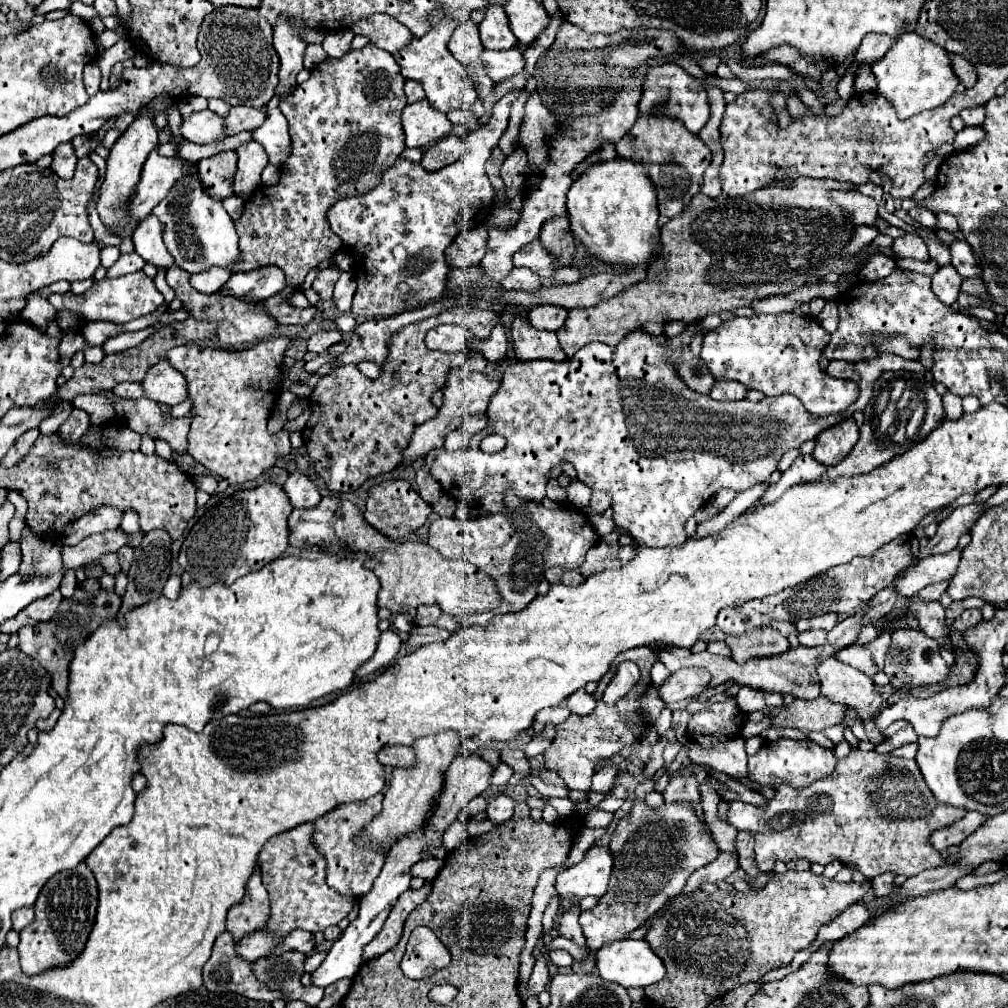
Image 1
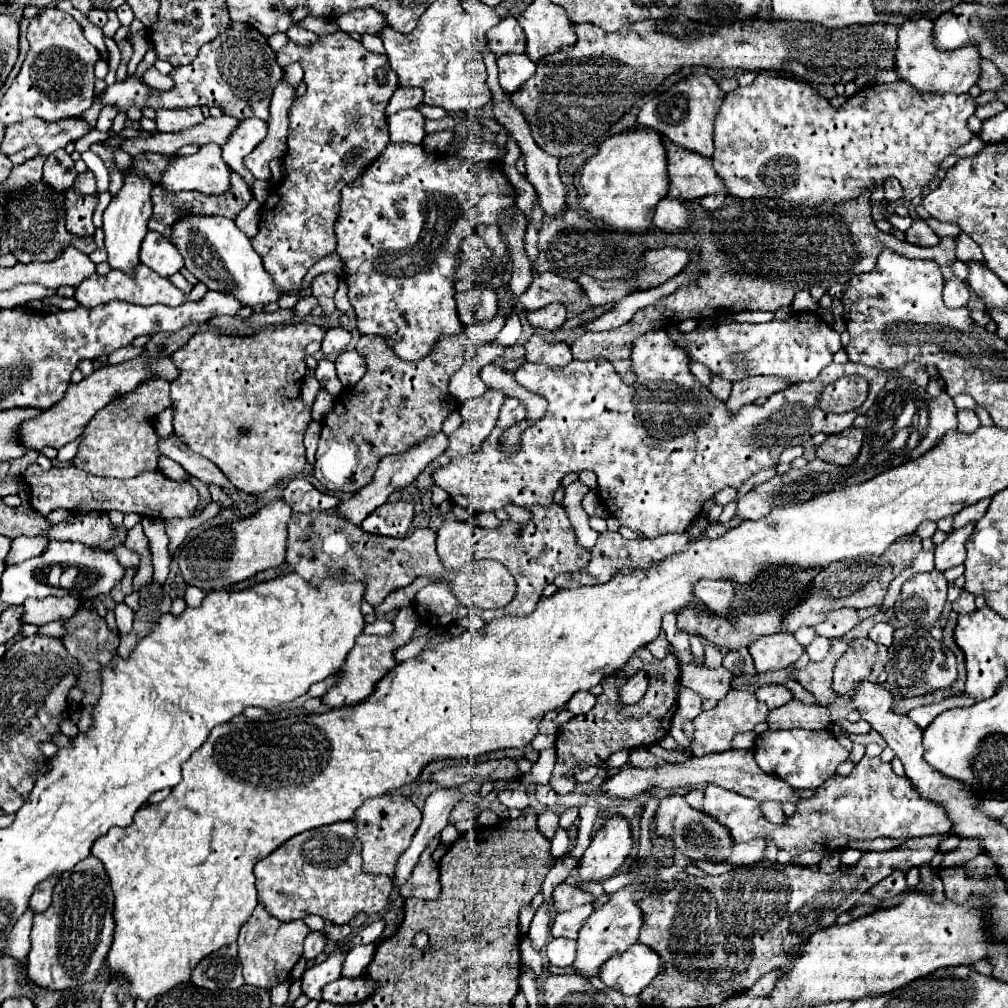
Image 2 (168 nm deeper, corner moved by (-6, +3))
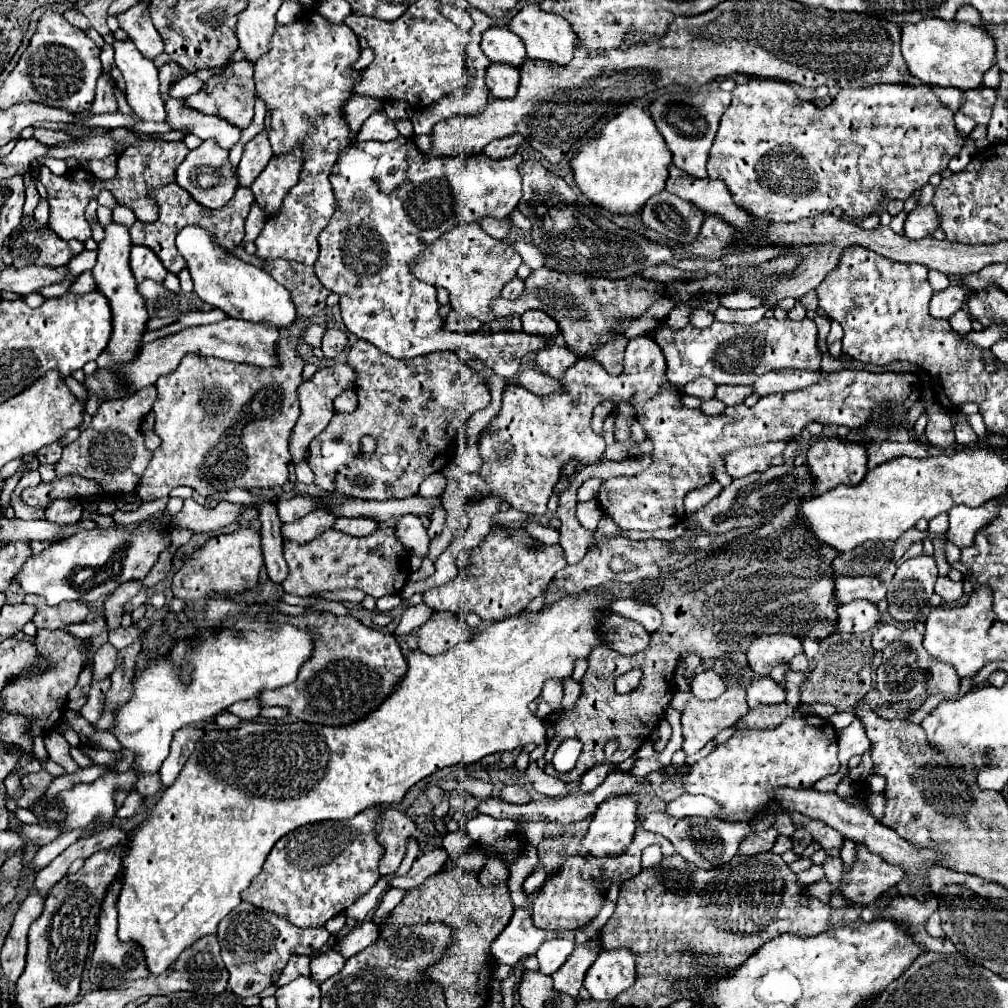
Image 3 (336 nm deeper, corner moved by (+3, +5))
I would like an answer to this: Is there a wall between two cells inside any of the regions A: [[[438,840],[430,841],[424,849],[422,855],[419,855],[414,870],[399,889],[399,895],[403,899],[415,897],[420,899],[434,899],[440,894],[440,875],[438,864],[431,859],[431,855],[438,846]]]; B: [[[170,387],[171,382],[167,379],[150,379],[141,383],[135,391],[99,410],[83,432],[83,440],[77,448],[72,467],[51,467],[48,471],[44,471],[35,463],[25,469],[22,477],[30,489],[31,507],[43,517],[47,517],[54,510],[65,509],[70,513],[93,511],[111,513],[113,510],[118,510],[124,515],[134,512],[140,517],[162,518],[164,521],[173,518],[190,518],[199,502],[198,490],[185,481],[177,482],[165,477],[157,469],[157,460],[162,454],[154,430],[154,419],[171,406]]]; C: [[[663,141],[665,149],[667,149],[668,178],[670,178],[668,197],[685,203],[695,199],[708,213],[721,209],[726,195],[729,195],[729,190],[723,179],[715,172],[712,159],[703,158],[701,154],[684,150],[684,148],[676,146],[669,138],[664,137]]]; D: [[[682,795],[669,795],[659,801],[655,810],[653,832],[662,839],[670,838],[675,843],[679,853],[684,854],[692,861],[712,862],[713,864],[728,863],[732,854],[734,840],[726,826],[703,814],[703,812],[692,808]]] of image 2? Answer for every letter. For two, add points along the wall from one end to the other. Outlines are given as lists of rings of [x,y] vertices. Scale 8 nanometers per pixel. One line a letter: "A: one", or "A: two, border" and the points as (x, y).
A: one
B: two, border (73, 466), (95, 475), (118, 478), (134, 476), (144, 470), (157, 469)
C: two, border (725, 195), (723, 193), (704, 195), (697, 200)
D: one

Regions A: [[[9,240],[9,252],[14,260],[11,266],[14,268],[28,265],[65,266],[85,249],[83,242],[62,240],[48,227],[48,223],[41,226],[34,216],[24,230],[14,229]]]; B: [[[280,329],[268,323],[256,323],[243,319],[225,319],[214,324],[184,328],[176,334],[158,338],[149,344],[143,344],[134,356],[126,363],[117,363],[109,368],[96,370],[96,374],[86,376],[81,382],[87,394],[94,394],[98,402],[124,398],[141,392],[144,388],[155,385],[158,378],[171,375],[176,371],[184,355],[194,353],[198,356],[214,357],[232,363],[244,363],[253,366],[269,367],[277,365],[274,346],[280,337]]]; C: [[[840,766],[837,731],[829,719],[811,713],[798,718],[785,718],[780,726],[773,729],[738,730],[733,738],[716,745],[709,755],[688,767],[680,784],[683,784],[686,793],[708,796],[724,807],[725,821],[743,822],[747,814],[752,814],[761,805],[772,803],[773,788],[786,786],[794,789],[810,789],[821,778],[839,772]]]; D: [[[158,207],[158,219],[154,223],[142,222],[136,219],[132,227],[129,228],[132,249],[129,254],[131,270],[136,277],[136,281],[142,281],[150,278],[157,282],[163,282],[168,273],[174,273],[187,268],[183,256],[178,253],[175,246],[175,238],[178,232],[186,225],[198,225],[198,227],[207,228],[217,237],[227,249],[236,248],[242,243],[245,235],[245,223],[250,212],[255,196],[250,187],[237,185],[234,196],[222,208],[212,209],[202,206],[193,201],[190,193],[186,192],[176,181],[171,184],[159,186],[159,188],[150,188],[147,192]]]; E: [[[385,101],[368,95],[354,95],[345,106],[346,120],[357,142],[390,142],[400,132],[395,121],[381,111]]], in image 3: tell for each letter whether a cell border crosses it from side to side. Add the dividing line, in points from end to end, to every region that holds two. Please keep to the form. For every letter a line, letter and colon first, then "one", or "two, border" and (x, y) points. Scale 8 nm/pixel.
A: one
B: one
C: one
D: two, border (132, 244), (141, 243), (146, 245), (169, 272)
E: two, border (380, 111), (374, 111), (361, 124), (359, 130), (353, 134)

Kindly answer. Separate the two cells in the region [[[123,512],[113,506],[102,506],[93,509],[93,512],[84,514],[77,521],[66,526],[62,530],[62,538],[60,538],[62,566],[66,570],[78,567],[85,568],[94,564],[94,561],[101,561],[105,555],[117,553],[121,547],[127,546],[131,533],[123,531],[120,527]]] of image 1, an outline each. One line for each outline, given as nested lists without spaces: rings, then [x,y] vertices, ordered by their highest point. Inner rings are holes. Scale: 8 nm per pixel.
[[[109,505],[93,509],[93,512],[84,514],[84,517],[73,521],[62,530],[60,544],[77,545],[90,535],[116,530],[120,527],[122,514],[119,509]]]
[[[119,527],[109,532],[90,535],[77,545],[62,544],[60,549],[62,566],[66,570],[85,568],[94,564],[94,561],[101,561],[105,555],[116,554],[121,547],[127,546],[131,535]]]

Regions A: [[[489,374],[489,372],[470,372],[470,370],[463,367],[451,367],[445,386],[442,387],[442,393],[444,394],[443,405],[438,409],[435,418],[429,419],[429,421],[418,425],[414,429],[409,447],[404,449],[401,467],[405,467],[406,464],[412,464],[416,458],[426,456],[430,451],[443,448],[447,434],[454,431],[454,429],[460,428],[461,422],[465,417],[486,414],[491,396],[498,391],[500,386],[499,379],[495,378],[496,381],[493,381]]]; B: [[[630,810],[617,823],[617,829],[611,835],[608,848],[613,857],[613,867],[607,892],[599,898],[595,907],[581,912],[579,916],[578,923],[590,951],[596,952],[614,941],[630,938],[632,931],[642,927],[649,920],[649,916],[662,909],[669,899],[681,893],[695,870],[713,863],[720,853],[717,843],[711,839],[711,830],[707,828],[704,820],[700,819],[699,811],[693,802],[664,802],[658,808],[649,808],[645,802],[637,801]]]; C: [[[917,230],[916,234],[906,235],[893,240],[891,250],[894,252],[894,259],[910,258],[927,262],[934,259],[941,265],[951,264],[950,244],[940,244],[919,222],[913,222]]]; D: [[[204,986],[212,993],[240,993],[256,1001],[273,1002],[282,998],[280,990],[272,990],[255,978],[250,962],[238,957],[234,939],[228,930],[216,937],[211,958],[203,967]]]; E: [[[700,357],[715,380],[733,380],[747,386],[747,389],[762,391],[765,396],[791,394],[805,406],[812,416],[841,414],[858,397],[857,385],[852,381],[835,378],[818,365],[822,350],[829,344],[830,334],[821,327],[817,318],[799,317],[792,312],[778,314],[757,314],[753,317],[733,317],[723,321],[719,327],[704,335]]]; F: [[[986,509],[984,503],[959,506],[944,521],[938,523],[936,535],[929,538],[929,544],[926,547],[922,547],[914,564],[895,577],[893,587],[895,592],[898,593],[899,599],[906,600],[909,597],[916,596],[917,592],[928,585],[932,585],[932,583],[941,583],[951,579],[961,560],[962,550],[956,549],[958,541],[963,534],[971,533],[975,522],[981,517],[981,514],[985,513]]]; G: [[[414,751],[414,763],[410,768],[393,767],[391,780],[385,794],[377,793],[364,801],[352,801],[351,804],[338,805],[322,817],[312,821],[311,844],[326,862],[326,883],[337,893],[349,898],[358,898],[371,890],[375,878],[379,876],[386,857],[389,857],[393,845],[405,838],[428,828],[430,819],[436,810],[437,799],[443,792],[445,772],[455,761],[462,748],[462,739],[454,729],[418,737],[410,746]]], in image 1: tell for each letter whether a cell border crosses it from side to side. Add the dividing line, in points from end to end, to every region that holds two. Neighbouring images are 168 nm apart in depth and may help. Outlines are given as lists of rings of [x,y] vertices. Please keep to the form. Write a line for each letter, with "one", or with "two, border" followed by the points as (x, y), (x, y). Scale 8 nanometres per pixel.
A: one
B: one
C: two, border (916, 233), (924, 240), (930, 258)
D: one
E: one
F: two, border (955, 548), (942, 553), (930, 554), (914, 564)
G: two, border (384, 794), (381, 809), (353, 836), (353, 840), (360, 847), (369, 845), (385, 858)

